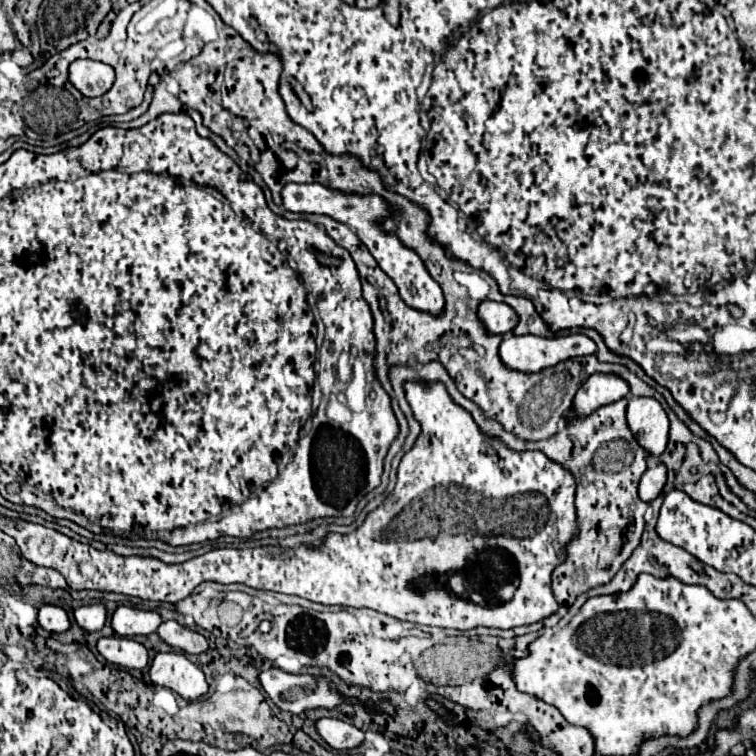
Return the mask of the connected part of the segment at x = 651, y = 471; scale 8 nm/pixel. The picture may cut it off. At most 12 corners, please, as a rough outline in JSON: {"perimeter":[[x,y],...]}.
{"perimeter":[[663,463],[649,467],[639,481],[639,499],[651,503],[667,481]]}

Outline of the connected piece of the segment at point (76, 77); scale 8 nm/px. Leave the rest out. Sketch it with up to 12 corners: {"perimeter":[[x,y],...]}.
{"perimeter":[[77,59],[69,81],[81,95],[101,97],[115,73],[105,63]]}

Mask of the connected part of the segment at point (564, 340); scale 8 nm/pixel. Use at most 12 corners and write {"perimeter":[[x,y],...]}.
{"perimeter":[[581,333],[555,339],[505,335],[507,369],[539,373],[571,357],[595,353]]}

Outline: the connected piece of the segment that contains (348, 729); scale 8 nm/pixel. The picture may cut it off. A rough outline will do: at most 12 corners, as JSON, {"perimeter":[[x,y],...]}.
{"perimeter":[[323,717],[315,729],[337,751],[361,745],[363,731]]}

